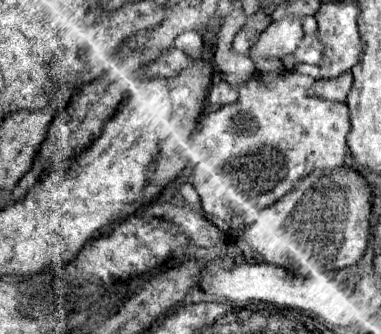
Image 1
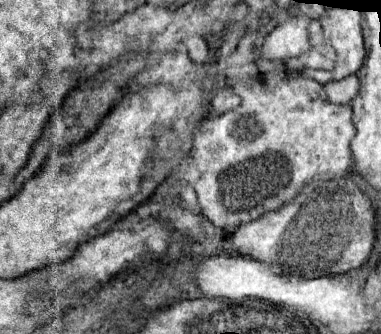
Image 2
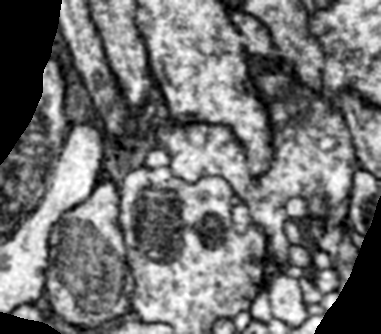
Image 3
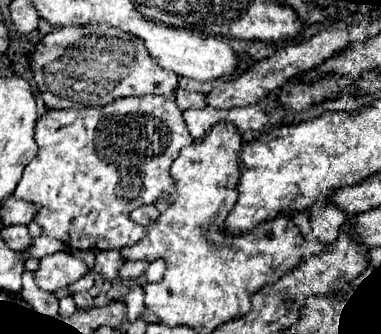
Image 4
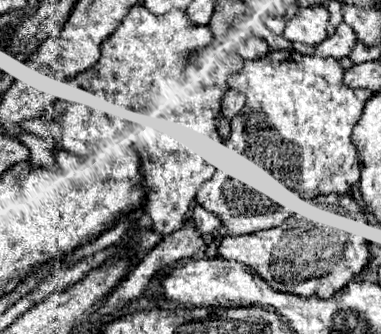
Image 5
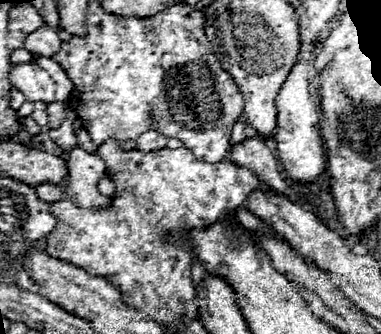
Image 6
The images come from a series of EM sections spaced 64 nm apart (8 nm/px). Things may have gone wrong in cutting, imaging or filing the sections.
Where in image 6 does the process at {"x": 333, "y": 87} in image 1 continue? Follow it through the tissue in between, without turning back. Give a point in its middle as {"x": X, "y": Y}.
{"x": 73, "y": 2}

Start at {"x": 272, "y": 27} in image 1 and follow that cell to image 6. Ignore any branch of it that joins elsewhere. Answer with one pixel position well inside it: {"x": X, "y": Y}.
{"x": 35, "y": 81}

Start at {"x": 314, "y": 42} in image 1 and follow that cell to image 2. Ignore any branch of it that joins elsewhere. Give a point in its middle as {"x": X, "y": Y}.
{"x": 323, "y": 58}

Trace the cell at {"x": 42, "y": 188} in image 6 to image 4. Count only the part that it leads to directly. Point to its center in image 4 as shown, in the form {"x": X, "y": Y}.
{"x": 136, "y": 329}

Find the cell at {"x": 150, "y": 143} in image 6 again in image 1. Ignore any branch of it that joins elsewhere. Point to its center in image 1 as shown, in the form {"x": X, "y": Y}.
{"x": 221, "y": 94}

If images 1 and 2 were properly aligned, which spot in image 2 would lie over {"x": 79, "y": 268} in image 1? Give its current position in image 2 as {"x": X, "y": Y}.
{"x": 75, "y": 264}

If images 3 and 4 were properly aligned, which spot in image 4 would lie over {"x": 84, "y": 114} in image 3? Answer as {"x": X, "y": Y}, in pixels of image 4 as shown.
{"x": 237, "y": 58}

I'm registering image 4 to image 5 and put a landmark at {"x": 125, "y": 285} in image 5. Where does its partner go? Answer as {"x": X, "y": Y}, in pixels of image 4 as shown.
{"x": 280, "y": 74}

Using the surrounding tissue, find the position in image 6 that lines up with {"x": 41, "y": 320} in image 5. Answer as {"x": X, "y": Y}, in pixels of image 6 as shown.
{"x": 364, "y": 285}

